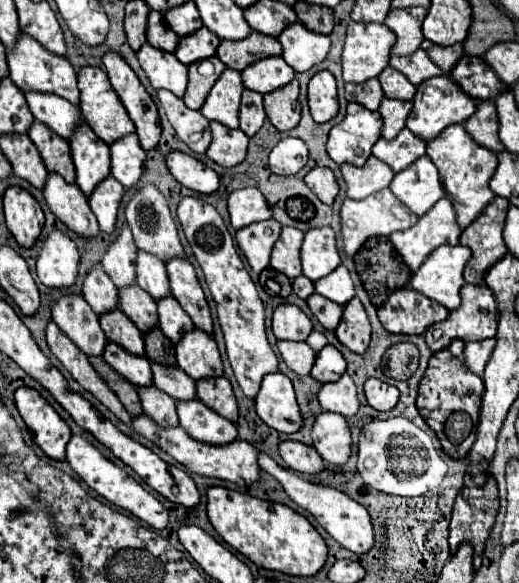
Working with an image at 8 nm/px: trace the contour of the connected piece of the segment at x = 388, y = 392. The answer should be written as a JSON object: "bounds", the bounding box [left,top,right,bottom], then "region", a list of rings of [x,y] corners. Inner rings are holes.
{"bounds":[365,379,399,411],"region":[[[379,379],[365,381],[365,395],[369,405],[377,411],[391,411],[399,399],[399,391],[393,385],[387,385]]]}

